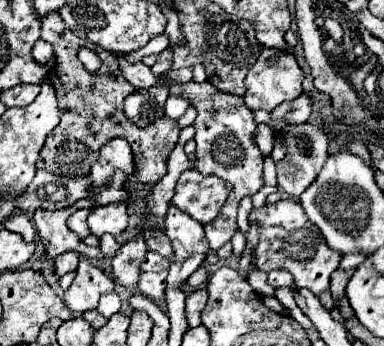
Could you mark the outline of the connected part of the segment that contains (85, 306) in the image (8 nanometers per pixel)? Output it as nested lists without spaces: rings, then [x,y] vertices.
[[[81,260],[77,266],[77,276],[69,290],[63,294],[63,302],[73,312],[87,312],[95,310],[97,302],[103,294],[111,292],[115,282],[89,260]]]

